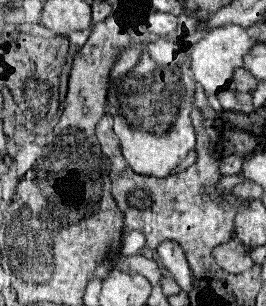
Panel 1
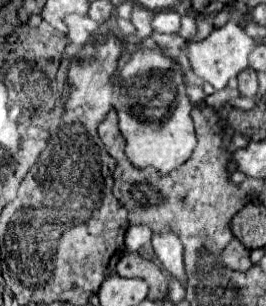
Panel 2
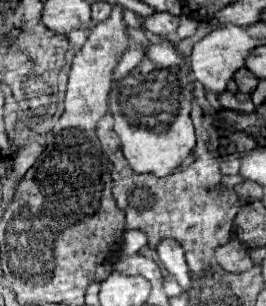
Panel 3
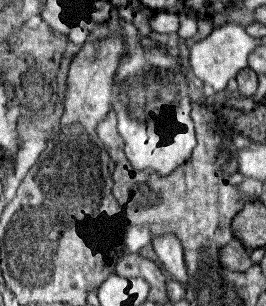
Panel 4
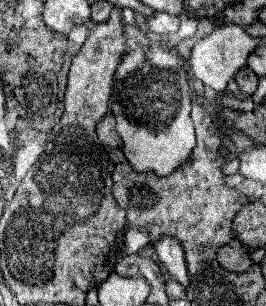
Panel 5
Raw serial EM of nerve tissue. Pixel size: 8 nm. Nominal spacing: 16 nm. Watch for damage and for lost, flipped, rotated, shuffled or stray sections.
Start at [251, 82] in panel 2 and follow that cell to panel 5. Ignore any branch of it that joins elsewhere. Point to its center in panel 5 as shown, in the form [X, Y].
[247, 81]

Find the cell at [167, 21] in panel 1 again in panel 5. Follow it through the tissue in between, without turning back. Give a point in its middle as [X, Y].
[159, 23]

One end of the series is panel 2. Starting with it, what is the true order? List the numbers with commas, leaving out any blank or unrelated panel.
2, 4, 5, 3, 1

